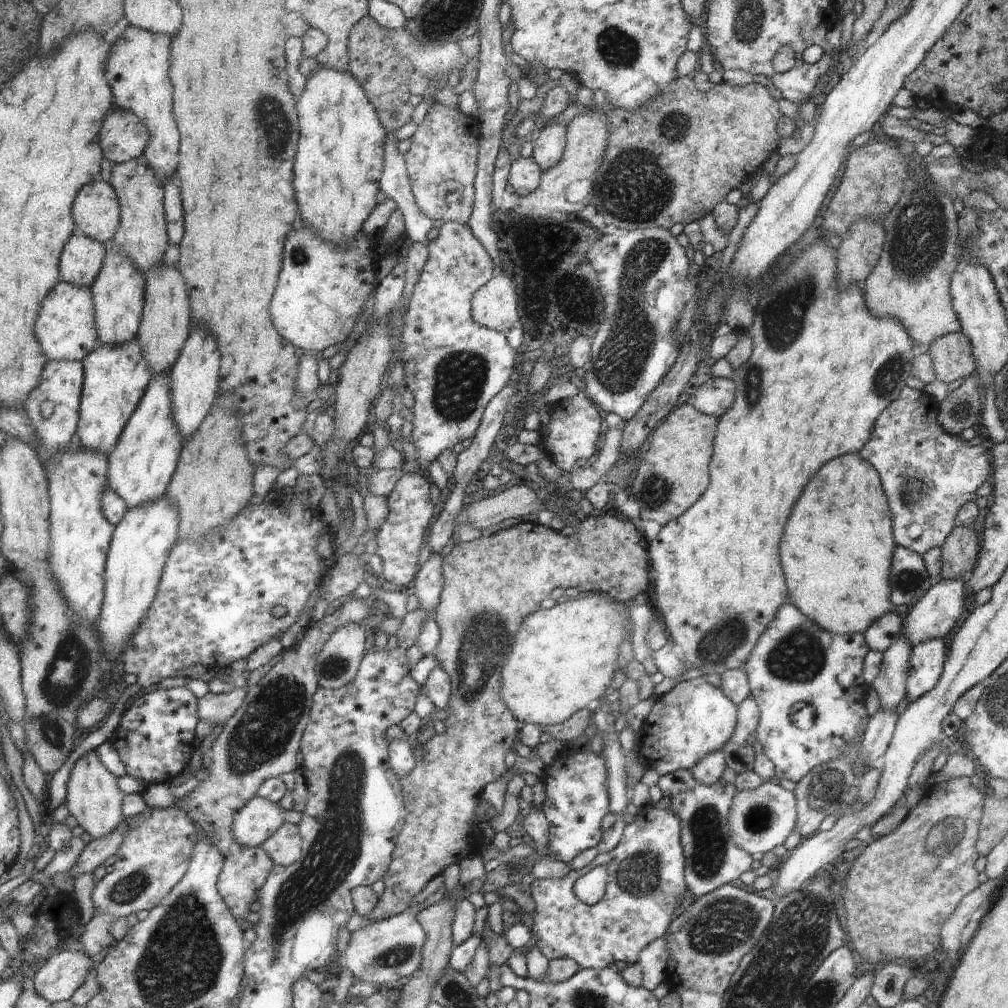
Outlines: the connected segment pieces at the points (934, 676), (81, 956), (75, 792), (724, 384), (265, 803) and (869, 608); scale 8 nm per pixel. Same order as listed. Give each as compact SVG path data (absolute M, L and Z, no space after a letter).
M941 639L927 640L911 649L904 702L917 702L917 698L927 694L939 682L946 653Z
M83 950L61 951L36 970L34 986L49 1002L68 1001L96 965L95 959Z
M95 750L79 758L68 782L66 806L70 814L92 839L108 836L125 821L123 817L123 790L119 788L119 778L115 777L97 757Z
M711 377L690 390L683 401L696 407L701 414L713 415L718 419L718 416L721 416L731 406L733 388L735 388L735 384L731 378Z
M255 797L237 811L233 834L241 846L260 847L285 824L283 808L263 797Z
M845 454L823 464L793 504L779 542L779 562L789 602L821 630L839 636L863 635L873 622L884 614L892 613L887 570L896 544L891 540L889 516L890 510L881 492L877 472L859 454Z

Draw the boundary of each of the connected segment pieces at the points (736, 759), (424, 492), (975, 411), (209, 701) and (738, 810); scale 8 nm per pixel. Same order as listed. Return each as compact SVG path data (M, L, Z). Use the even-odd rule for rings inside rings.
M750 696L737 705L737 722L728 742L721 746L727 768L735 774L751 771L754 759L752 744L756 741L755 729L758 723L758 708Z
M418 472L405 473L396 482L394 489L388 497L389 518L381 526L377 538L376 554L382 559L383 576L397 586L409 587L417 578L421 563L426 555L427 543L425 532L433 522L435 516L435 487L425 480L425 476Z
M973 376L961 379L961 384L955 390L948 394L938 403L936 414L937 422L943 427L945 432L957 435L965 428L973 428L980 420L982 412L982 392L978 388L977 382Z
M236 688L229 694L210 692L198 700L198 712L201 719L209 722L228 721L245 704L249 696L248 688Z
M764 781L755 790L736 791L728 814L733 842L749 855L755 852L763 855L775 846L783 844L794 830L797 807L792 791L781 788L774 781Z

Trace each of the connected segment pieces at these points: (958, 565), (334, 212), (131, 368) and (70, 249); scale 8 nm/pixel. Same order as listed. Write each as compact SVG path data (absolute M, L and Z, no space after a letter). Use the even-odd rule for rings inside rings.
M953 527L945 542L940 546L941 580L957 580L970 573L976 563L979 535L972 527Z
M319 65L297 102L297 110L301 120L301 142L297 146L293 172L297 186L297 202L305 220L302 225L333 248L347 250L347 246L357 240L357 234L361 234L363 224L380 202L377 194L381 191L381 177L385 168L385 142L389 132L381 122L376 107L369 100L364 86L361 86L353 74L337 68Z
M138 338L115 346L99 345L82 362L85 382L78 437L83 446L89 446L89 450L105 450L105 454L110 455L154 375Z
M73 234L60 258L62 280L75 286L93 286L107 257L104 244L87 234Z

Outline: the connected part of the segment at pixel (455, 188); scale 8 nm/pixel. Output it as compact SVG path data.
M436 103L419 124L411 138L410 150L404 155L419 210L440 225L451 221L467 225L474 211L480 136L460 122L475 120L458 108Z

